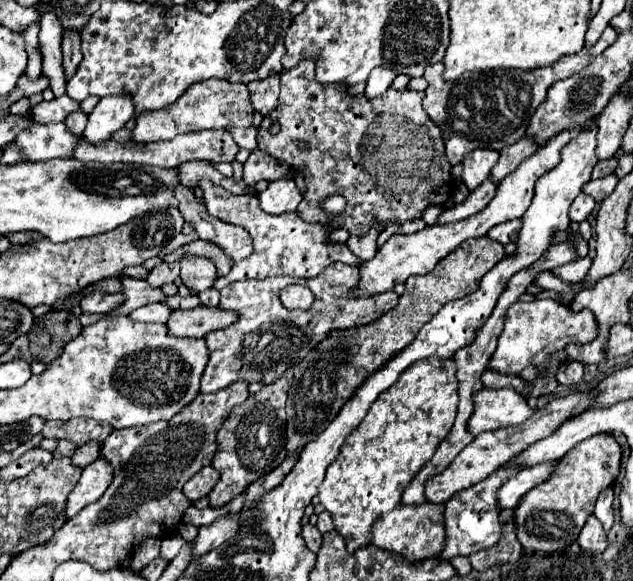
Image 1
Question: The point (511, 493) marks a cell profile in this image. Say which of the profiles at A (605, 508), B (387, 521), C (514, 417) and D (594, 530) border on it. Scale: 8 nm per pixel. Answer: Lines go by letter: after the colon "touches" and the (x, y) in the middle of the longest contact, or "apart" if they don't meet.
A: apart
B: apart
C: apart
D: apart

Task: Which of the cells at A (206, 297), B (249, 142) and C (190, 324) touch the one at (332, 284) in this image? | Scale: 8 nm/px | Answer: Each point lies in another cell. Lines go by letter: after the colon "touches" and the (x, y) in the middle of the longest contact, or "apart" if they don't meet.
A: touches (219, 298)
B: apart
C: touches (226, 326)

